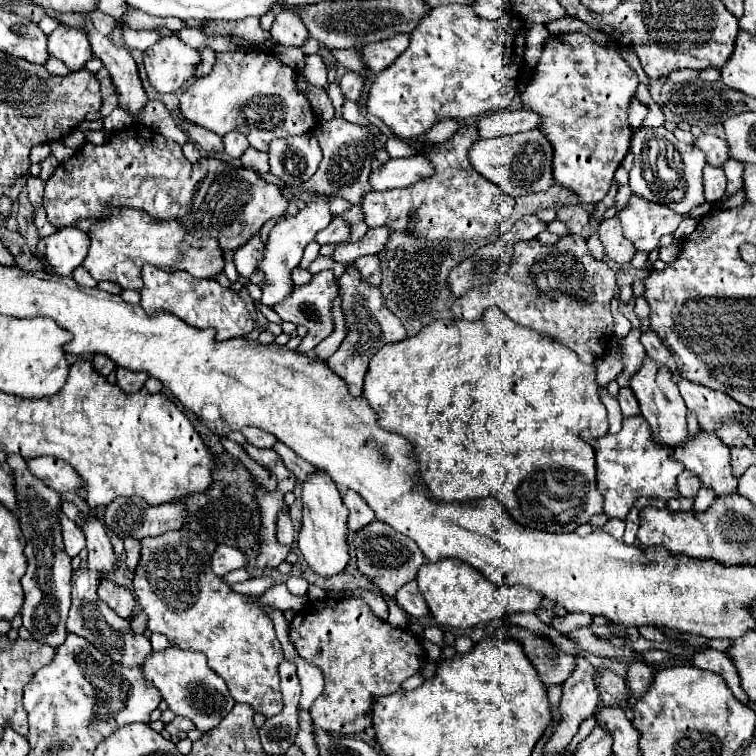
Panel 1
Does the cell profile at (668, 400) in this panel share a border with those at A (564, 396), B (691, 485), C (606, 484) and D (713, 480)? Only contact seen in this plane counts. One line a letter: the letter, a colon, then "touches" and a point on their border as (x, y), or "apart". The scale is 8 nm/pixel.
A: apart
B: apart
C: touches (651, 433)
D: touches (681, 442)

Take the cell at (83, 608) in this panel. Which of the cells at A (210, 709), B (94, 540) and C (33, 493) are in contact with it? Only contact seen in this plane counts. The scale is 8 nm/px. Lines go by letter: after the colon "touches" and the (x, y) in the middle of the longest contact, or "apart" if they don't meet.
A: touches (145, 659)
B: touches (95, 570)
C: touches (70, 601)

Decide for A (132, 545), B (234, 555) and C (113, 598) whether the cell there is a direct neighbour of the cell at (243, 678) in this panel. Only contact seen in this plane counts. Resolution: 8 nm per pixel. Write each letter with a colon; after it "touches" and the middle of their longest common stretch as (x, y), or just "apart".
A: touches (139, 556)
B: touches (210, 563)
C: touches (135, 598)

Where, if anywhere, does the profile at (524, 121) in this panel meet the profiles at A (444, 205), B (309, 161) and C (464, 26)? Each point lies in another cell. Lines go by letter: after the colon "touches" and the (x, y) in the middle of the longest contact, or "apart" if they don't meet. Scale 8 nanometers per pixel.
A: touches (477, 131)
B: apart
C: touches (494, 112)

